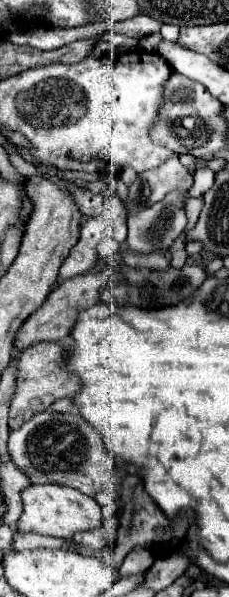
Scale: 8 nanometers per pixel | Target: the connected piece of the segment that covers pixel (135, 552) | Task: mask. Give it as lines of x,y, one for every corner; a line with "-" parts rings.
133,547
127,553
127,559
121,565
119,577
131,575
131,573
139,573
139,571
147,571
153,565
153,561
155,561
155,557
153,557
153,553
149,549
145,549
145,547

